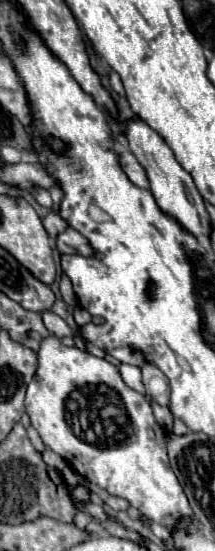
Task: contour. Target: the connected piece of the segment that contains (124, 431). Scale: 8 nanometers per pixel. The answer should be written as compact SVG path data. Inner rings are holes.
M49 336L41 342L37 356L39 366L35 378L27 386L25 406L31 424L39 432L45 446L67 460L79 474L105 488L109 494L125 498L133 508L137 508L145 518L153 522L171 528L181 516L191 516L193 512L187 506L187 496L183 494L177 476L169 468L165 430L155 422L147 398L131 390L121 380L117 366L79 348L69 348L55 336Z

